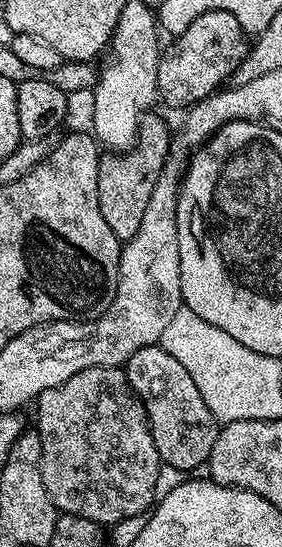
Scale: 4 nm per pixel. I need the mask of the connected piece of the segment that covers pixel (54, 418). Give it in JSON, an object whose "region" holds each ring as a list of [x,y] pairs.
{"region":[[[123,367],[81,369],[77,373],[73,373],[73,377],[69,377],[69,381],[41,392],[37,400],[37,406],[39,406],[37,434],[41,437],[41,453],[43,454],[41,457],[41,477],[45,481],[45,489],[49,489],[49,497],[53,501],[56,511],[65,515],[85,517],[89,521],[100,525],[114,525],[120,523],[123,519],[144,514],[156,502],[157,473],[161,466],[161,460],[157,453],[157,445],[153,445],[153,433],[147,420],[147,411],[143,407],[142,401],[139,400],[138,393],[129,385],[127,373]]]}

